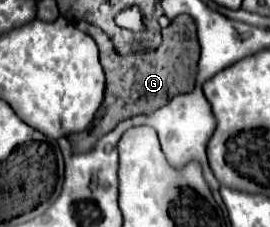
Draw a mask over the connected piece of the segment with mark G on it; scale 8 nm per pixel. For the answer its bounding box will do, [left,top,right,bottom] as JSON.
[68,16,200,152]

